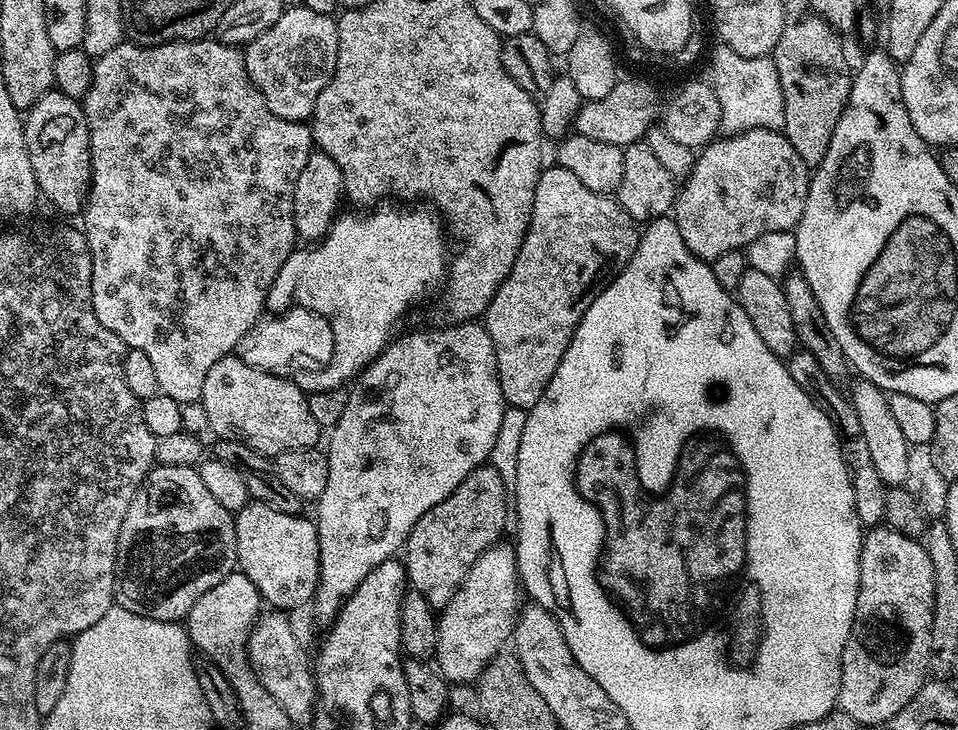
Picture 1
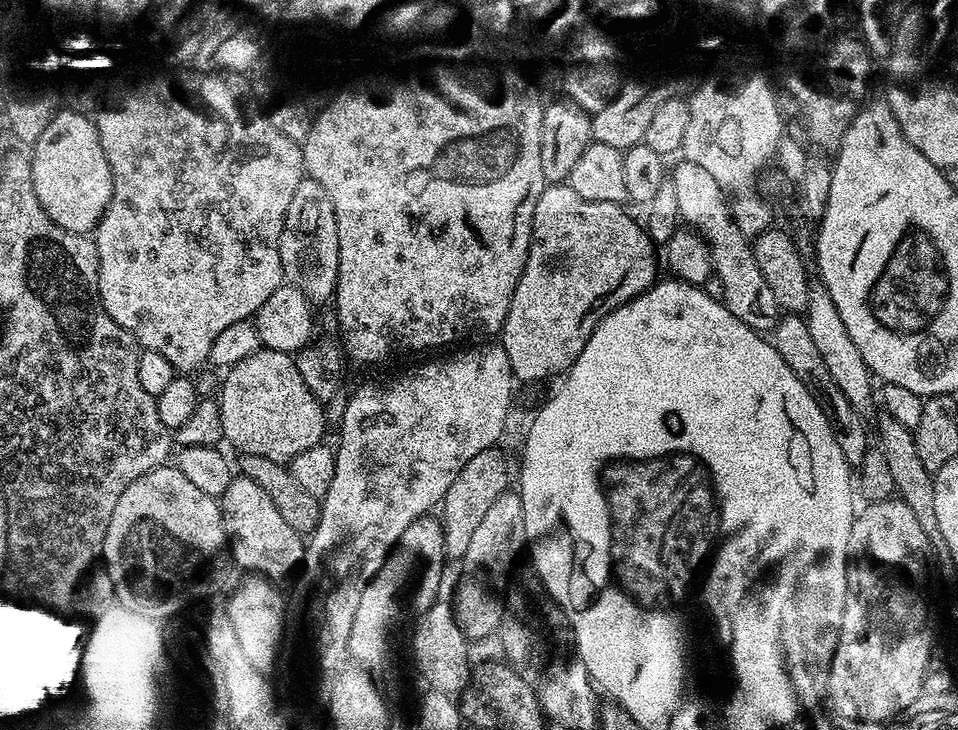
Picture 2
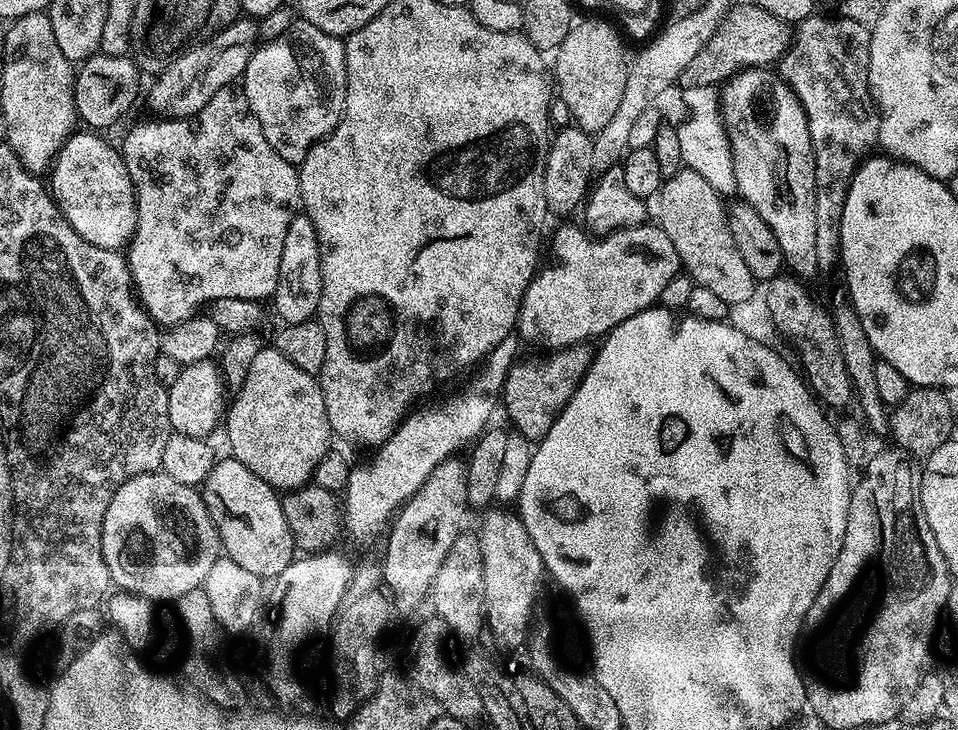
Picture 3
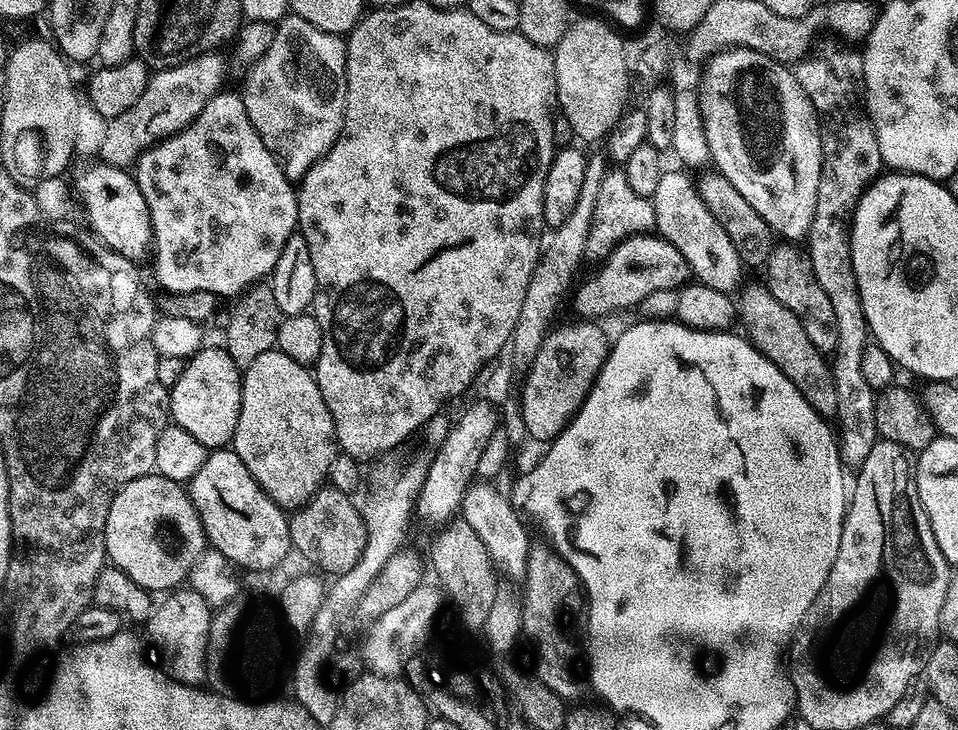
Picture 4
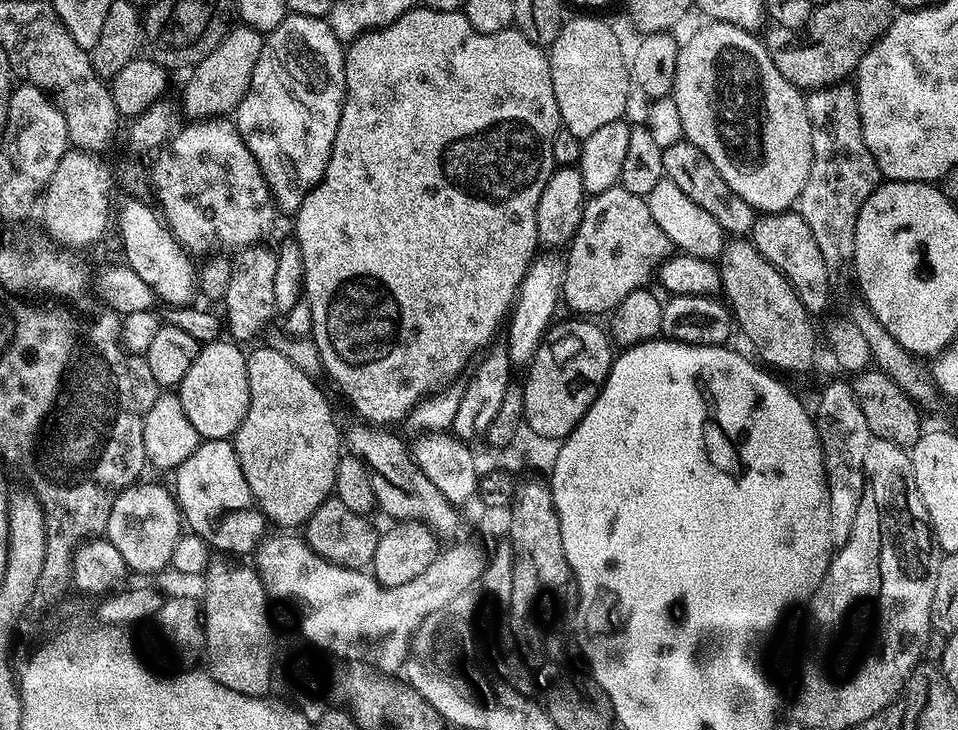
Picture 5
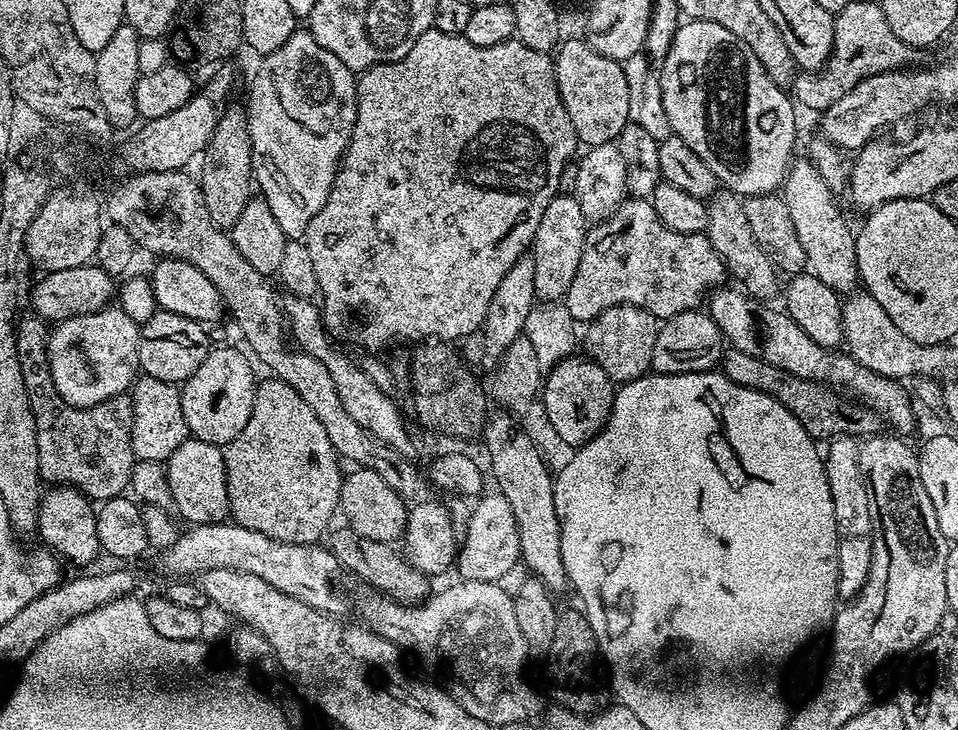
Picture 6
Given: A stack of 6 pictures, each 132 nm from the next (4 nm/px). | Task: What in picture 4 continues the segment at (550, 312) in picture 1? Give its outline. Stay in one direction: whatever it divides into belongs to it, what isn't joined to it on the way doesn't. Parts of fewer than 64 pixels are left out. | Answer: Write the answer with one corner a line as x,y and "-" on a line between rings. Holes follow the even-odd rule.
656,234
629,236
606,257
599,268
600,273
584,284
584,308
588,312
594,311
600,300
604,300
608,308
635,309
646,294
654,294
654,290
680,290
690,280
686,258
674,250
672,243

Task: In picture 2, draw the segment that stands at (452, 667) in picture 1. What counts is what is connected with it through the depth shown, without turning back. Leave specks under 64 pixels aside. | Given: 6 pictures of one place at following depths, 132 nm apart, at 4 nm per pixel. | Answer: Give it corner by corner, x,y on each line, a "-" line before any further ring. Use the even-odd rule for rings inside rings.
514,490
504,491
490,506
481,525
474,530
469,549
460,560
462,568
452,605
456,620
467,639
484,638
500,628
506,611
506,586
510,568
520,552
525,551
527,539
519,493

